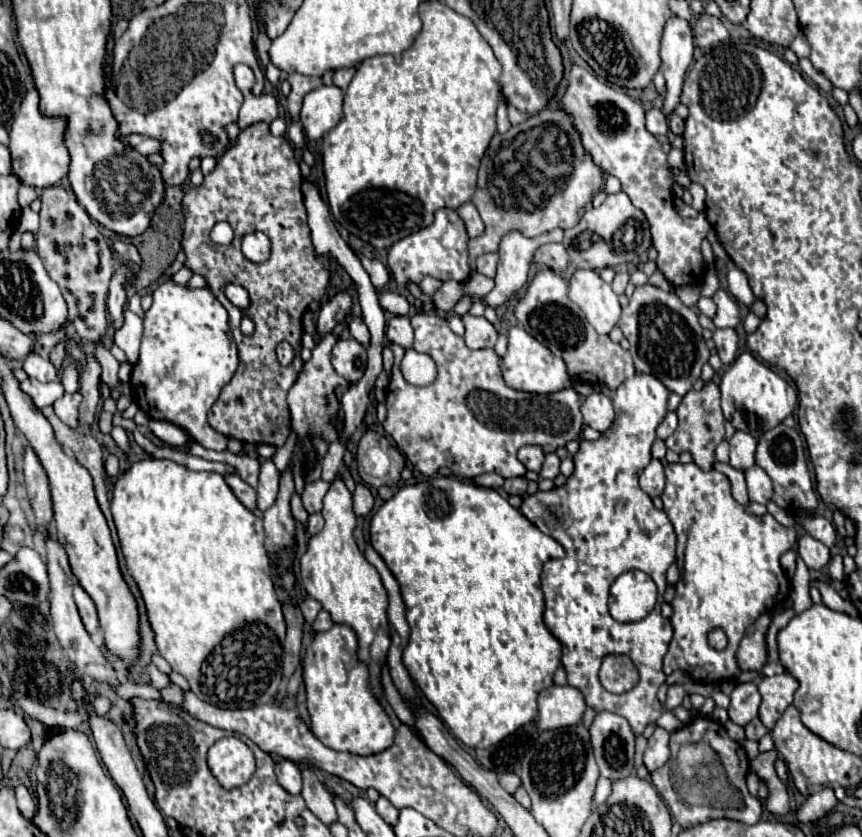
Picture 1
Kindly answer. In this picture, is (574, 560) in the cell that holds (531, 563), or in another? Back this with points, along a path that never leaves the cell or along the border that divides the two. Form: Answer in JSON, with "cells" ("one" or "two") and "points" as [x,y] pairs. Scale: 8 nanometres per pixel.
{"cells":"two","points":[[548,535],[552,536],[554,540],[557,540],[562,545],[565,556],[548,560],[543,565],[541,575],[542,590]]}

